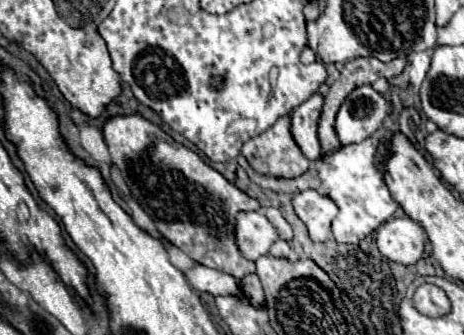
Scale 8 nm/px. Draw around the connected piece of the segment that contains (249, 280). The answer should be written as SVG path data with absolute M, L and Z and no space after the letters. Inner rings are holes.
M248 274L242 278L242 292L250 298L250 302L256 308L264 306L264 292L262 292L262 284L260 284L256 274Z

